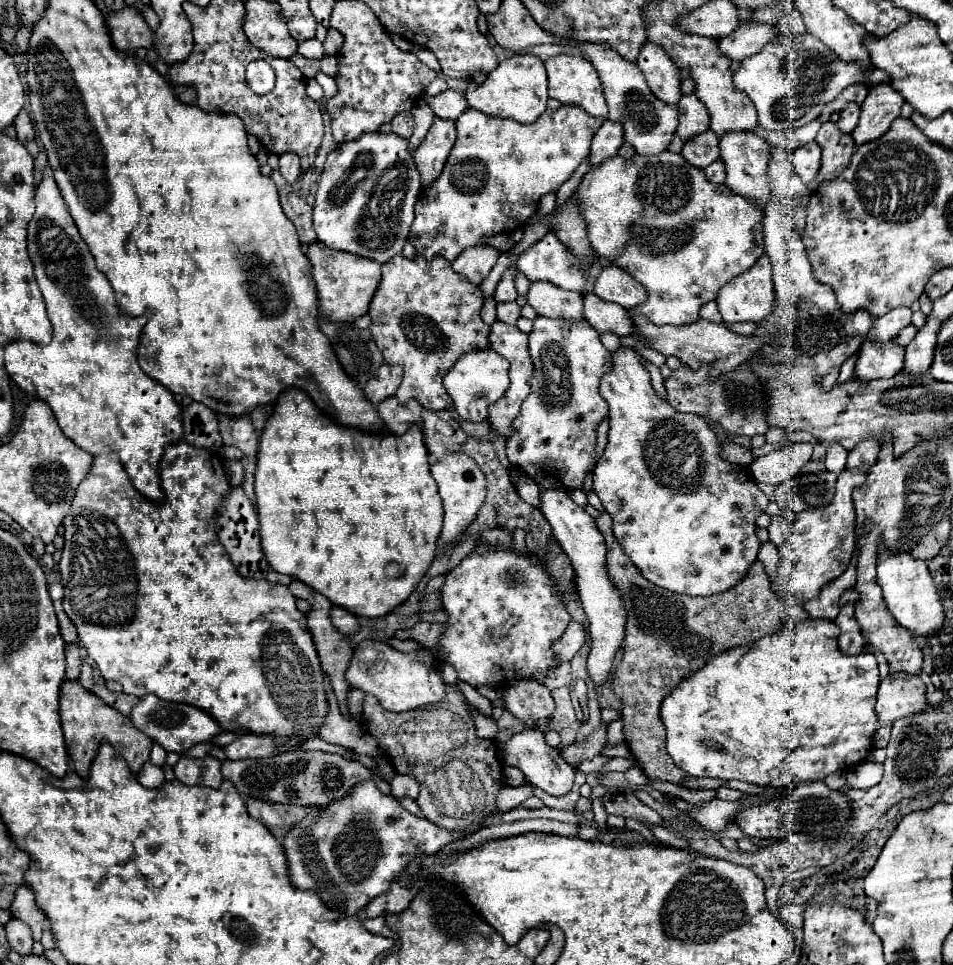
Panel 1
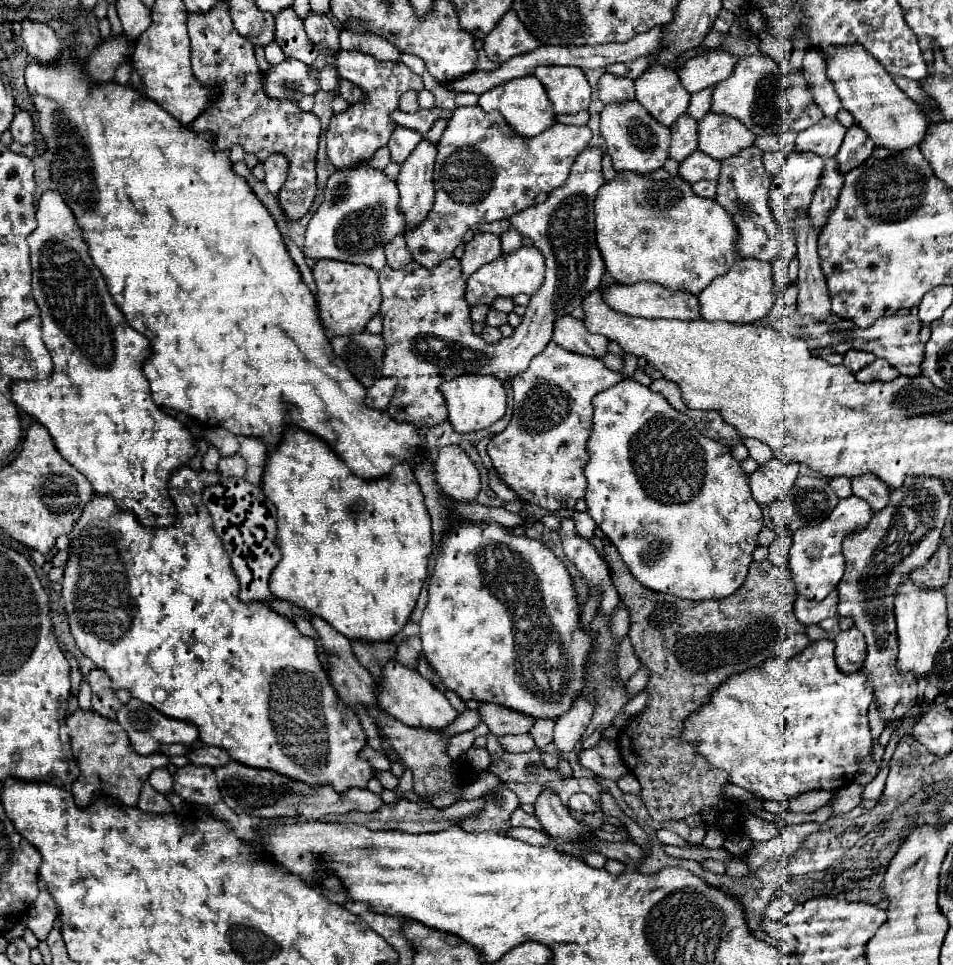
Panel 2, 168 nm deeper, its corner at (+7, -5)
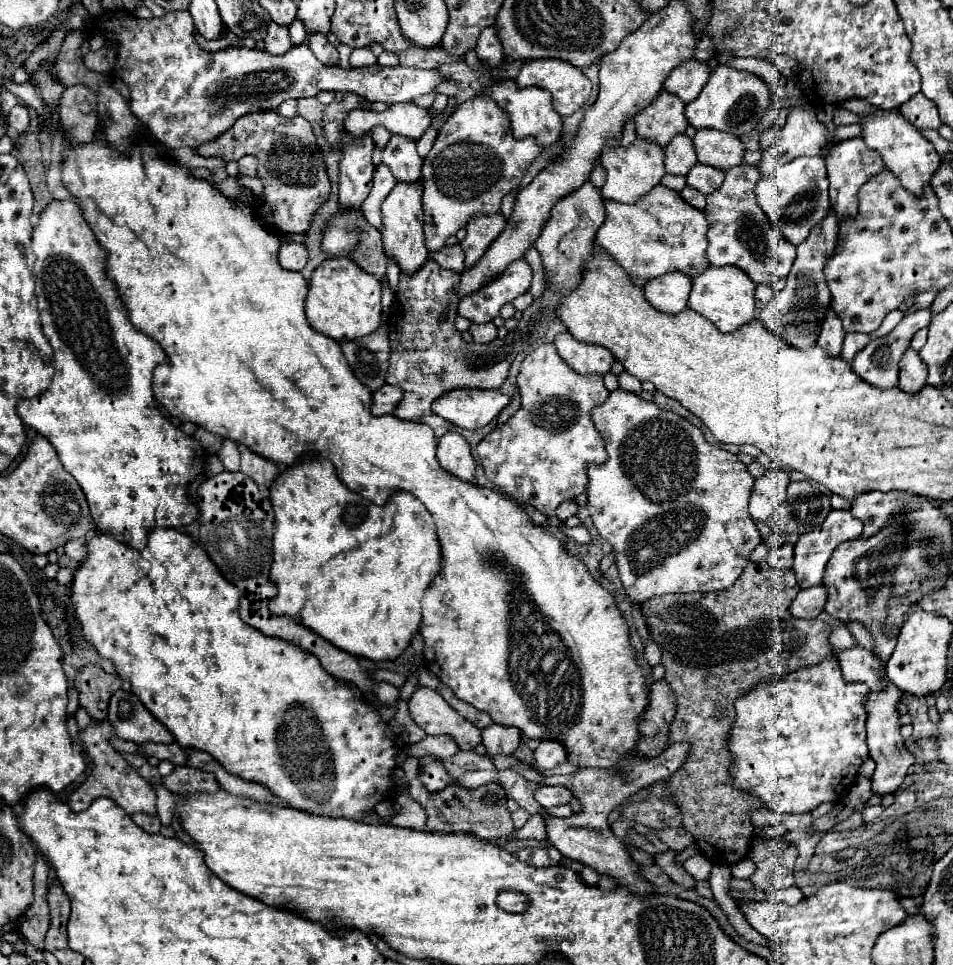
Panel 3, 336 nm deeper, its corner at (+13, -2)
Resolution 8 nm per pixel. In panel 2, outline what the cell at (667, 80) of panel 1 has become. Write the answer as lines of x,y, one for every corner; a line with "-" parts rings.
654,64
636,80
636,100
650,116
670,128
678,116
686,114
690,94
680,86
676,70

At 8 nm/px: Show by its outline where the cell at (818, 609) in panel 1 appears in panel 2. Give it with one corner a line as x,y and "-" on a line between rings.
836,590
834,592
830,592
824,600
820,600
820,602
814,602
814,600
810,600
810,598
798,598
796,600
796,604
794,604
794,614
796,614
796,618
802,622
802,624
806,624
806,626
810,626
810,624
818,624
818,622
822,622
822,620
826,620
826,618
832,618
832,616
836,616
836,604
838,604
838,594
836,594

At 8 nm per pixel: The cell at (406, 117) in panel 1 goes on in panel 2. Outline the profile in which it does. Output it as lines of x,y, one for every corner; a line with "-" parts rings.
398,126
398,128
392,132
392,138
390,138
390,142
388,142
390,160
396,162
396,164
402,164
402,162
412,154
412,150
418,146
420,140
422,140
422,134
418,134
416,130

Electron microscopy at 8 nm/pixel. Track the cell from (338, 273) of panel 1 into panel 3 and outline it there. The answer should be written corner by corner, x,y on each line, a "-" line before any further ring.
332,257
312,271
310,291
306,299
306,315
316,331
336,341
360,339
376,331
380,323
380,313
380,281
352,259

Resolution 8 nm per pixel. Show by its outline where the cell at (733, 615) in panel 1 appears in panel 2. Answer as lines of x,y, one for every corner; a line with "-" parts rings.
606,544
604,548
606,548
606,560
610,566
614,588
630,610
632,646
640,662
650,668
650,682
646,686
646,690
650,692
650,702
644,708
644,712
632,718
628,726
618,734
618,748
624,758
624,764
630,768
630,772
638,778
642,786
644,806
648,808
650,816
658,822
682,820
706,808
716,808
716,822
726,832
726,836
744,834
742,812
738,810
734,800
724,796
724,788
730,782
728,774
724,770
712,768
706,762
706,758
696,754
696,746
692,742
680,740
680,736
682,736
684,722
688,720
688,716
698,712
702,704
710,702
710,694
722,682
726,682
726,678
746,672
750,668
756,668
766,658
790,660
798,656
802,650
806,650
808,644
812,644
812,640
806,636
806,626
800,624
794,616
794,602
798,598
798,592
790,578
790,570
788,568
782,570
774,566
770,560
752,562
744,584
732,596
690,602
690,600
676,598
672,594
658,594
642,586
638,580
632,578
630,570
618,556
618,550
612,544

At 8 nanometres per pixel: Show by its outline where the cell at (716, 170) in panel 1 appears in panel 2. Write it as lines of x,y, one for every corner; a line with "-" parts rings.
708,180
694,182
692,190
694,190
694,194
698,194
702,198
714,198
714,194
716,194
716,182
712,182
712,180
710,182

